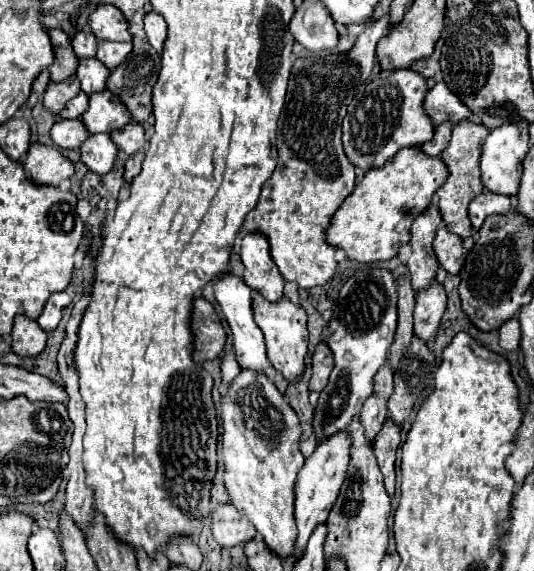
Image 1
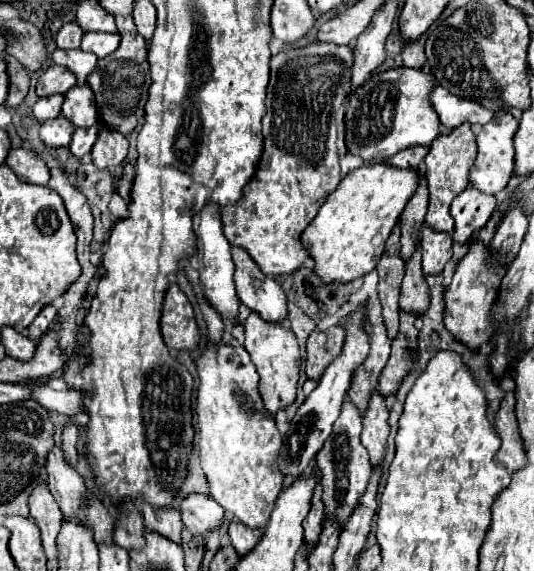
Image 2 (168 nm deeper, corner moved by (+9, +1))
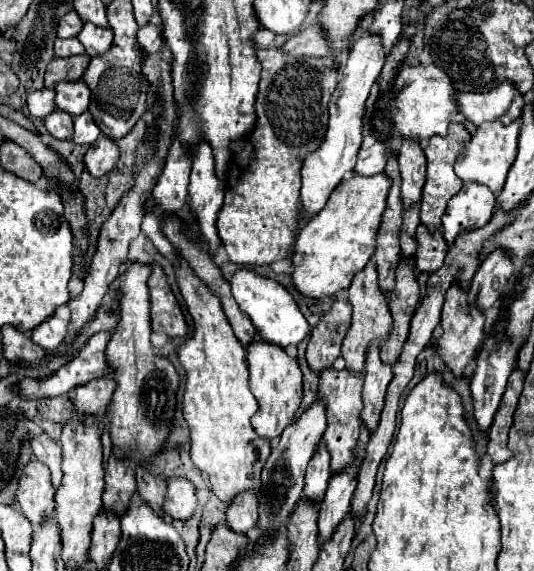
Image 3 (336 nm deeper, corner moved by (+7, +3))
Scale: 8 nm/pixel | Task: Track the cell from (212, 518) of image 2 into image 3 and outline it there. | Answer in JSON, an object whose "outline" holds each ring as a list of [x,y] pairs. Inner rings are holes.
{"outline":[[[170,477],[166,485],[168,489],[166,489],[162,511],[170,519],[188,519],[198,507],[194,485],[182,477]]]}

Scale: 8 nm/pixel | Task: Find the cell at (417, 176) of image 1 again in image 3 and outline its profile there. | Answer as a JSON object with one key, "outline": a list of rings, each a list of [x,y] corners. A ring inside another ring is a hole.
{"outline":[[[384,173],[372,177],[348,177],[330,195],[328,203],[316,217],[302,225],[292,253],[292,285],[298,293],[324,299],[334,297],[340,289],[348,289],[354,273],[364,269],[376,251],[376,229],[384,213],[390,179]]]}

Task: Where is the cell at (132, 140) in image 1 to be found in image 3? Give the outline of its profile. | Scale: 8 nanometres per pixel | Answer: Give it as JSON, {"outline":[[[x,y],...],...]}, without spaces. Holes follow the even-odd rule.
{"outline":[[[100,135],[98,141],[94,141],[86,155],[84,155],[84,167],[92,177],[102,177],[106,173],[110,173],[118,161],[118,147],[110,137]]]}

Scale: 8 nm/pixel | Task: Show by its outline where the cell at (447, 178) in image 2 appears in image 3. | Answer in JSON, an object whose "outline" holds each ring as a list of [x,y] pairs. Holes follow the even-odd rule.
{"outline":[[[450,123],[448,127],[448,135],[446,137],[432,137],[424,149],[426,159],[428,159],[428,169],[426,169],[426,183],[424,183],[424,191],[422,191],[422,211],[420,211],[420,221],[428,227],[428,229],[438,229],[446,203],[450,197],[454,197],[460,187],[462,181],[456,177],[452,165],[458,157],[458,153],[462,151],[462,147],[470,141],[470,133],[464,129],[464,125],[460,123]]]}

